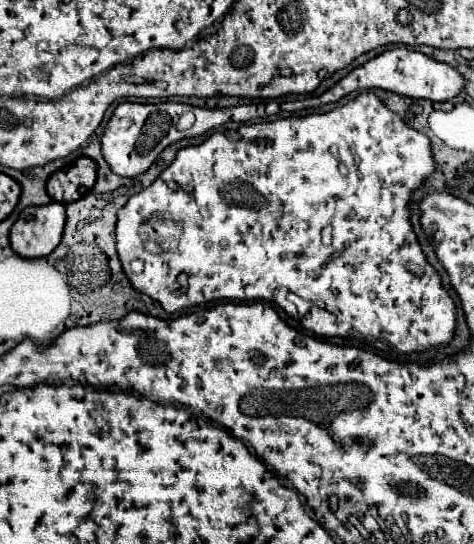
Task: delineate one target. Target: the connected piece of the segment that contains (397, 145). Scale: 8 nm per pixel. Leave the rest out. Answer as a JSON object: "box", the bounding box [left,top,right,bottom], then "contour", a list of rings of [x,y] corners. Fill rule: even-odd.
{"box":[116,92,456,355],"contour":[[[362,92],[354,100],[326,114],[244,124],[236,130],[236,134],[214,132],[206,142],[178,150],[174,162],[148,188],[134,194],[134,198],[130,198],[130,202],[118,212],[118,222],[116,222],[118,260],[132,288],[160,302],[160,306],[170,314],[212,300],[270,300],[282,306],[286,314],[296,316],[294,304],[287,299],[288,292],[294,292],[304,300],[324,302],[324,308],[314,308],[302,318],[302,326],[316,336],[338,336],[352,344],[354,342],[372,344],[378,350],[394,350],[395,353],[403,355],[412,352],[422,354],[430,348],[450,344],[456,334],[456,304],[452,296],[446,292],[446,288],[442,288],[440,274],[436,272],[436,268],[432,268],[426,254],[422,252],[422,246],[410,222],[410,208],[408,208],[414,190],[418,190],[434,172],[438,172],[438,164],[434,160],[430,138],[410,128],[396,112],[388,110],[386,104],[380,102],[380,98],[374,92]],[[130,260],[142,260],[144,268],[140,274],[128,272]]]}

